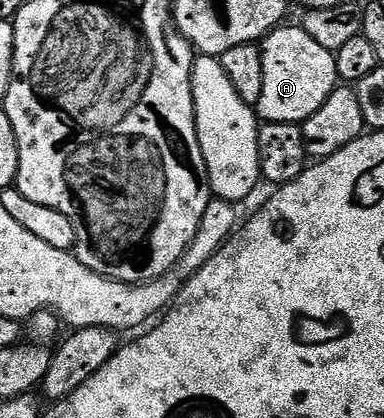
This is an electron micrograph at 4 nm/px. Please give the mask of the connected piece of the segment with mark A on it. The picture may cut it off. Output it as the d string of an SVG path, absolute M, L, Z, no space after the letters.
M288 24L273 29L262 41L262 99L258 117L264 123L300 125L310 119L310 115L314 115L314 111L318 111L318 107L322 107L338 87L336 54L310 39L299 24Z

